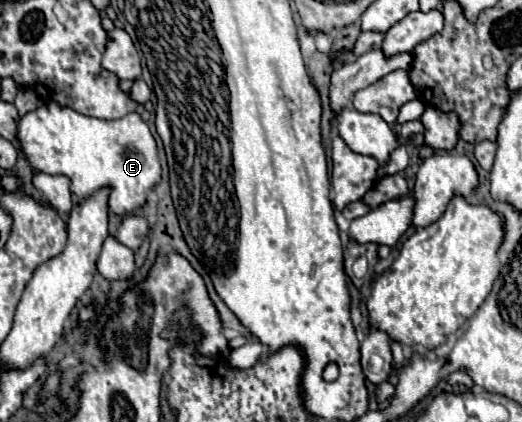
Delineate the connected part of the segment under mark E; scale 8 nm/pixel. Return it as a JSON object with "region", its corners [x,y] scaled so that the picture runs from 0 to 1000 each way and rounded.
{"region":[[[98,242],[98,256],[75,251],[36,284],[36,332],[52,379],[86,412],[128,417],[148,469],[170,469],[186,450],[209,445],[209,502],[232,517],[274,493],[285,450],[308,431],[297,327],[262,265],[228,284],[190,284]]]}

